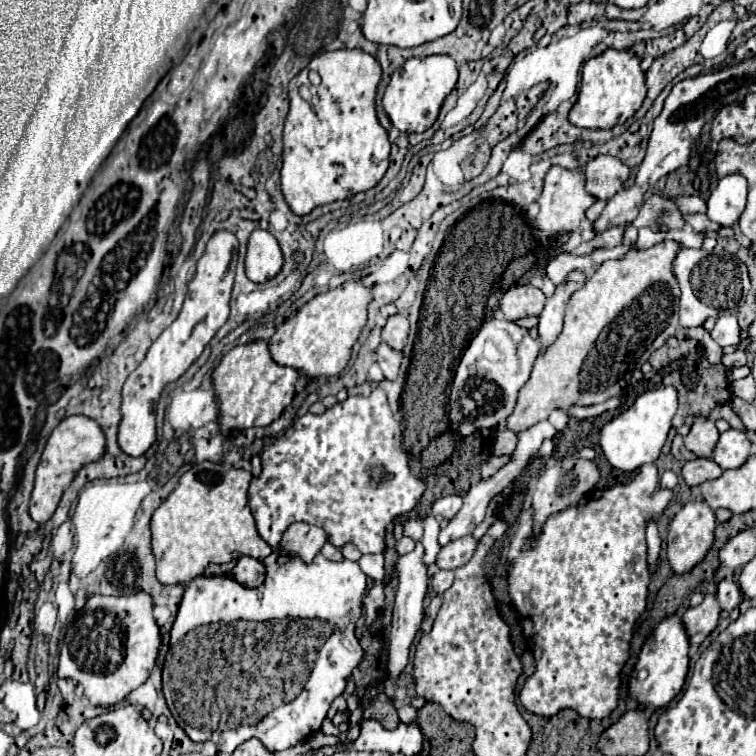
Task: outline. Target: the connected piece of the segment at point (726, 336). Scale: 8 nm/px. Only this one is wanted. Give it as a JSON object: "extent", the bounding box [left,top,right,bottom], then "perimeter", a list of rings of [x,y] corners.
{"extent":[710,316,740,346],"perimeter":[[[720,316],[716,320],[716,326],[714,330],[710,332],[710,336],[720,344],[720,346],[732,346],[732,344],[738,344],[740,340],[740,326],[738,326],[738,320],[736,316]]]}

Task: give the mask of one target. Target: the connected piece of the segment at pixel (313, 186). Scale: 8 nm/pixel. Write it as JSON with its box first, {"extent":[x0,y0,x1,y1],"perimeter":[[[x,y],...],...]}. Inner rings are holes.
{"extent":[280,50,390,216],"perimeter":[[[334,50],[324,52],[292,80],[290,88],[290,112],[286,116],[286,126],[283,130],[282,170],[280,170],[280,184],[282,194],[290,206],[290,210],[298,216],[310,214],[316,206],[324,206],[336,200],[352,198],[358,192],[366,192],[374,188],[388,168],[388,154],[390,154],[390,140],[388,132],[380,126],[376,118],[374,98],[376,86],[382,78],[382,68],[378,60],[364,50]],[[314,70],[320,74],[320,86],[312,86],[308,82],[308,72]],[[300,86],[308,86],[312,92],[310,100],[302,100],[298,90]]]}

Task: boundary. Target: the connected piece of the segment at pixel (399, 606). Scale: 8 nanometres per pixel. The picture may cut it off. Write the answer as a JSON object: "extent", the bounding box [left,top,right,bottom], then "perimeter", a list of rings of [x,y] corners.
{"extent":[388,542,428,678],"perimeter":[[[416,542],[416,548],[410,554],[404,554],[396,562],[398,568],[398,592],[396,592],[396,602],[394,602],[394,616],[392,616],[392,632],[390,632],[390,654],[388,654],[388,672],[390,678],[396,678],[402,668],[408,662],[408,652],[412,646],[412,640],[420,628],[422,616],[424,616],[424,596],[428,588],[428,576],[426,576],[426,566],[424,566],[424,546],[422,542]]]}

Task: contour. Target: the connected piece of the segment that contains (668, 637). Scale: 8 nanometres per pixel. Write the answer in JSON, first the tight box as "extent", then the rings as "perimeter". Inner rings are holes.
{"extent":[628,616,688,710],"perimeter":[[[668,616],[664,622],[656,626],[656,630],[650,634],[650,638],[644,642],[642,652],[638,656],[636,668],[646,668],[648,676],[646,680],[630,680],[628,682],[628,696],[636,700],[640,708],[652,708],[660,710],[668,702],[674,700],[674,696],[682,690],[686,674],[688,674],[688,636],[684,632],[680,616]]]}

